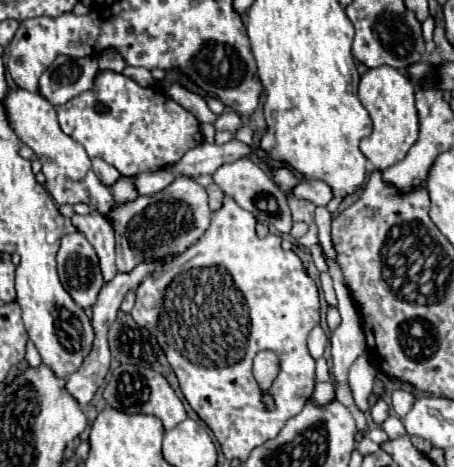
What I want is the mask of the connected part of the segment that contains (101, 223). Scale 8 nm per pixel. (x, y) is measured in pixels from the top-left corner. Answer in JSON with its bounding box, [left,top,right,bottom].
[72,210,116,280]

